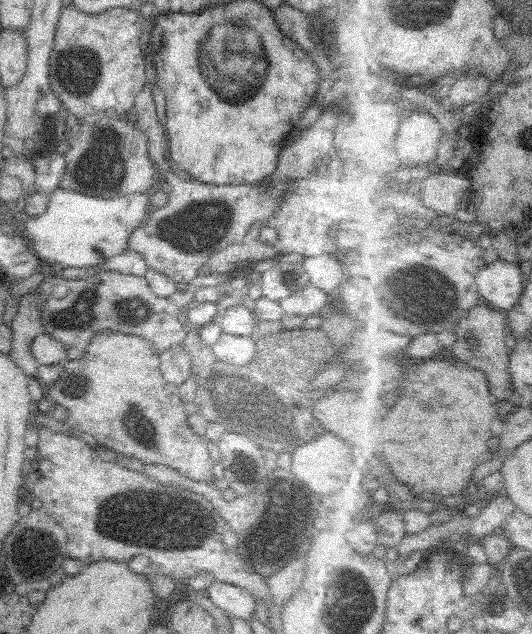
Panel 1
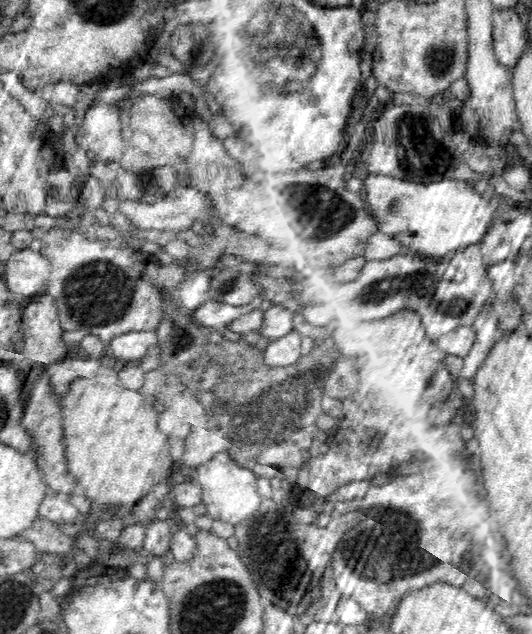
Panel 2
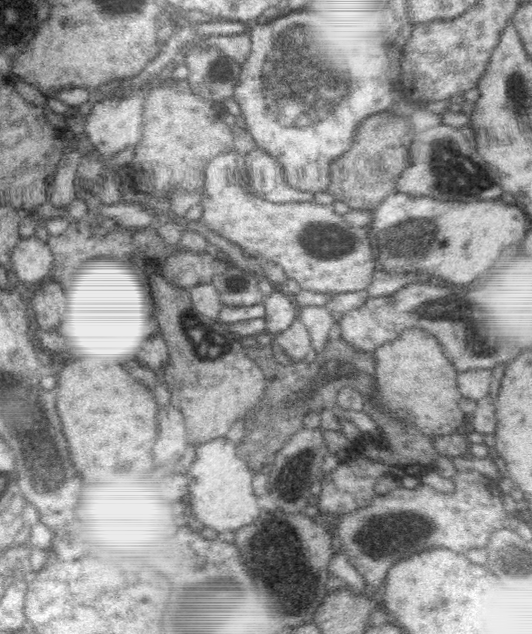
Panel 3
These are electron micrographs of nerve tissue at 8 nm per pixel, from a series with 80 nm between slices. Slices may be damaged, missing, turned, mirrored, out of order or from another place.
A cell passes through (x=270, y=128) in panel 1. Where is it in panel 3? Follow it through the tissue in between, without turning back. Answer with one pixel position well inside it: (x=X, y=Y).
(x=303, y=90)

